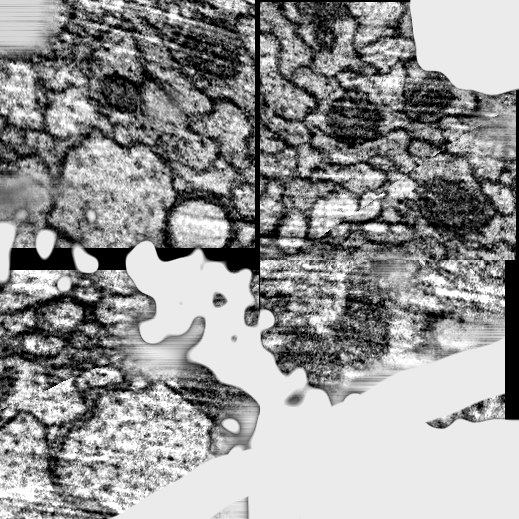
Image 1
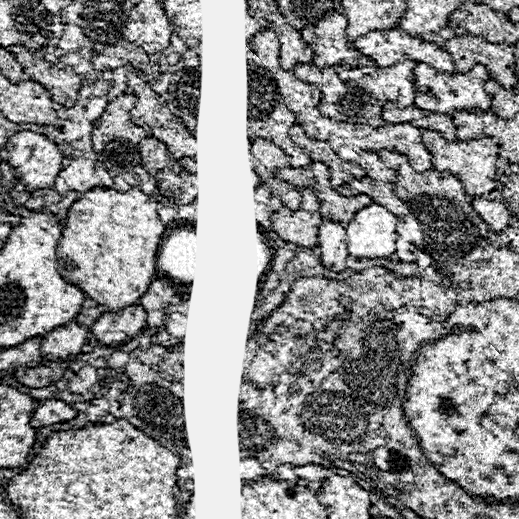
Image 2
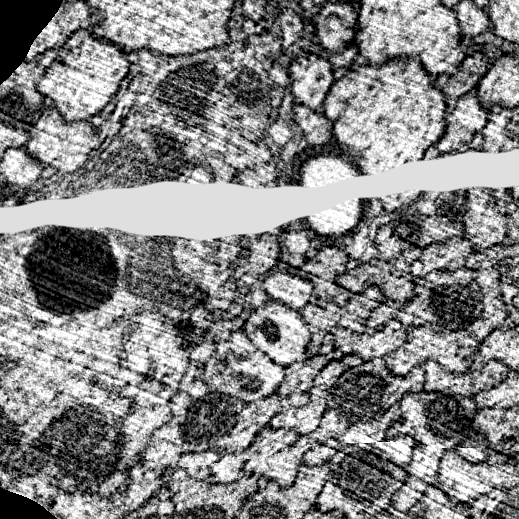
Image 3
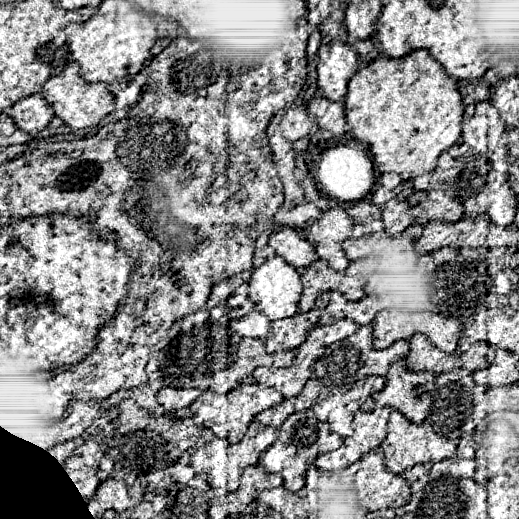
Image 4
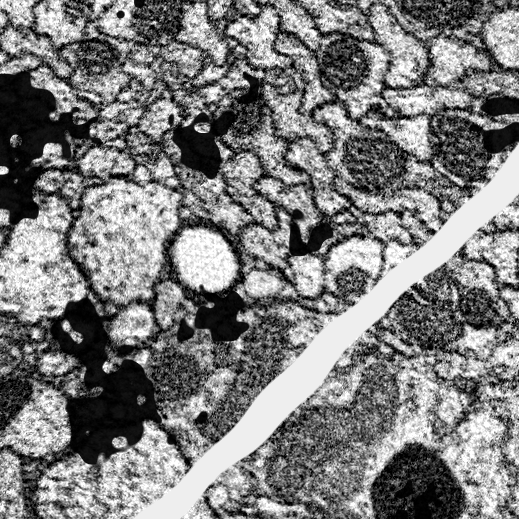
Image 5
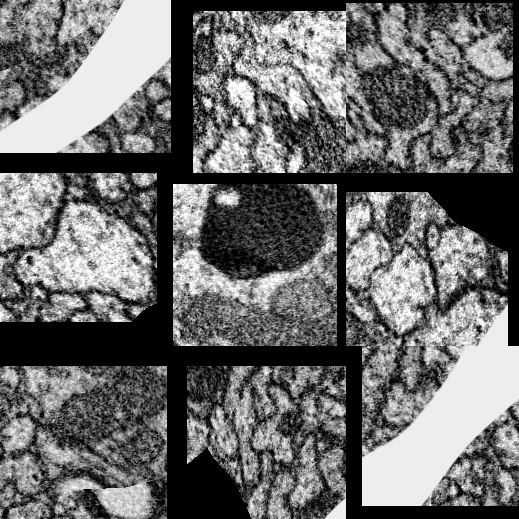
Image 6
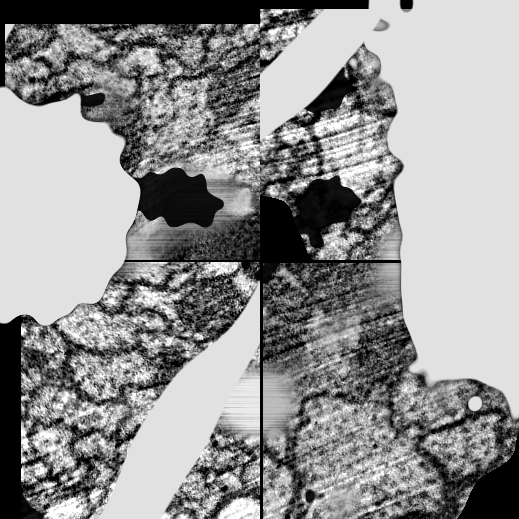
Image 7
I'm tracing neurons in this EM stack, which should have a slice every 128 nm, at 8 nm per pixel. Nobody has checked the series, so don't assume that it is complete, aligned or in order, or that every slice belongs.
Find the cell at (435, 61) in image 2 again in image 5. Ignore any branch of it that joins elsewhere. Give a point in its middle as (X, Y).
(425, 99)

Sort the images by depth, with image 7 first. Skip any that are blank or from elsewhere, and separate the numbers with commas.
7, 6, 5, 3, 1, 4, 2

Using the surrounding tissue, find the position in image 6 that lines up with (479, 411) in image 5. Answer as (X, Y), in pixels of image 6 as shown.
(338, 45)

